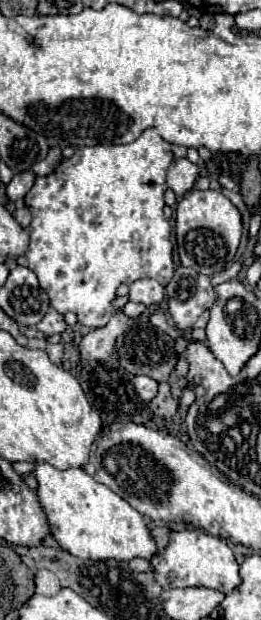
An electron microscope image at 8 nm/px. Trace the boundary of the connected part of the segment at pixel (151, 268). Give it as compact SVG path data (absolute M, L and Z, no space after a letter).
M146 128L134 142L130 144L96 144L96 146L84 146L84 148L78 148L74 152L74 156L70 158L64 158L56 170L48 176L38 176L34 180L34 186L30 188L30 192L24 196L24 204L30 208L32 212L32 222L28 226L28 236L30 236L30 244L26 248L26 252L22 256L16 258L16 262L20 266L26 266L30 268L38 280L40 280L40 288L46 290L48 298L50 298L50 306L54 310L58 310L60 314L64 312L74 312L78 316L78 322L82 326L88 326L88 328L100 328L104 324L108 324L108 320L112 318L114 314L114 308L112 308L112 300L116 298L116 288L120 284L132 284L134 280L140 280L140 278L154 278L158 280L160 284L168 284L170 278L172 278L172 272L174 272L174 262L172 262L172 242L170 242L170 224L168 220L164 218L164 190L166 190L166 170L170 166L170 162L174 158L182 158L186 156L186 148L184 146L176 146L176 144L170 144L166 142L156 128Z

